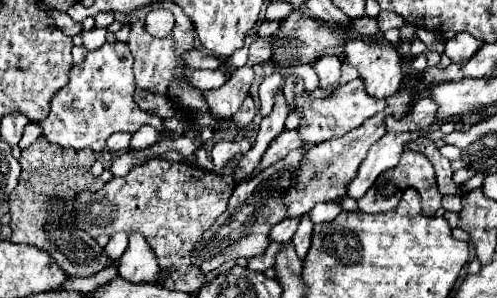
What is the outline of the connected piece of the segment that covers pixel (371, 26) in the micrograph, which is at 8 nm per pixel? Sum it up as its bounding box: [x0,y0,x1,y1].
[352,17,380,35]

